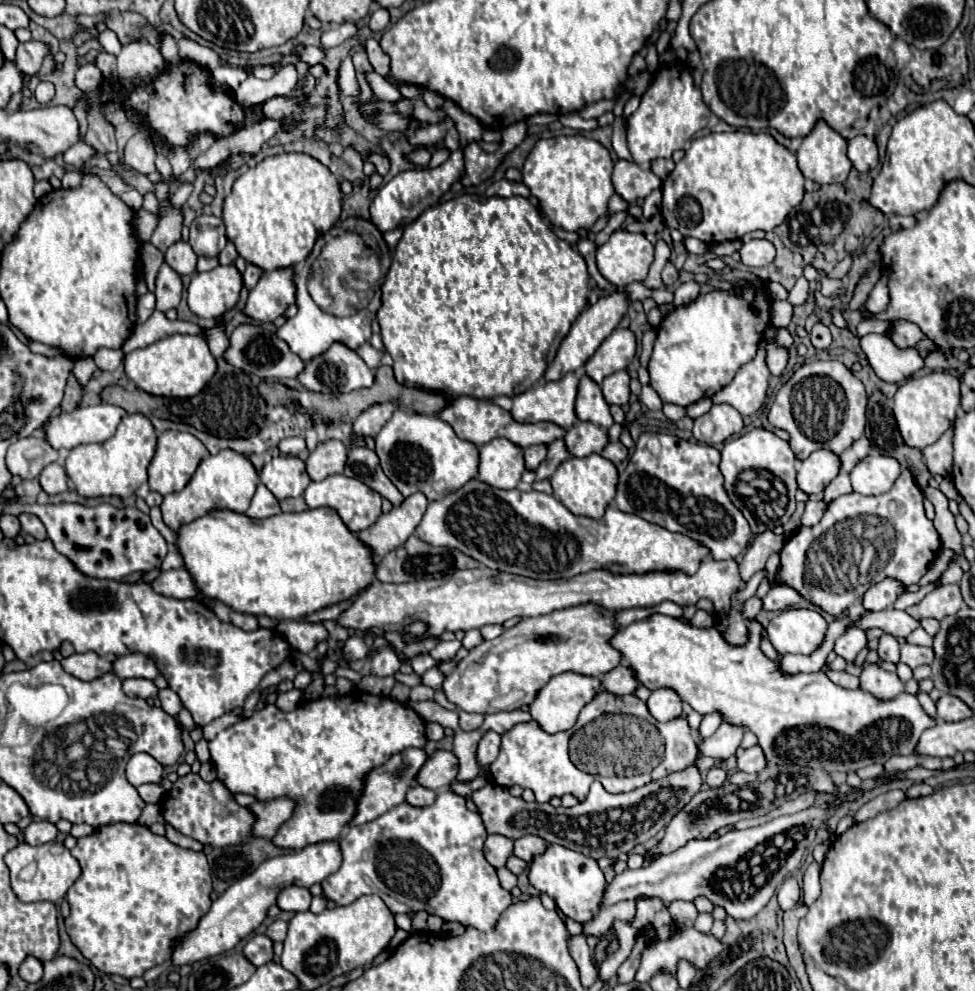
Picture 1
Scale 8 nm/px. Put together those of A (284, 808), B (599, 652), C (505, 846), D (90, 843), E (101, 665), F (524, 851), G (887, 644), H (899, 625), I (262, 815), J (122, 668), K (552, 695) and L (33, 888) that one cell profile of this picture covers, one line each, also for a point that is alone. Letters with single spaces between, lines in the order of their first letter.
A I
B
C
D
E
F
G
H
J
K
L

